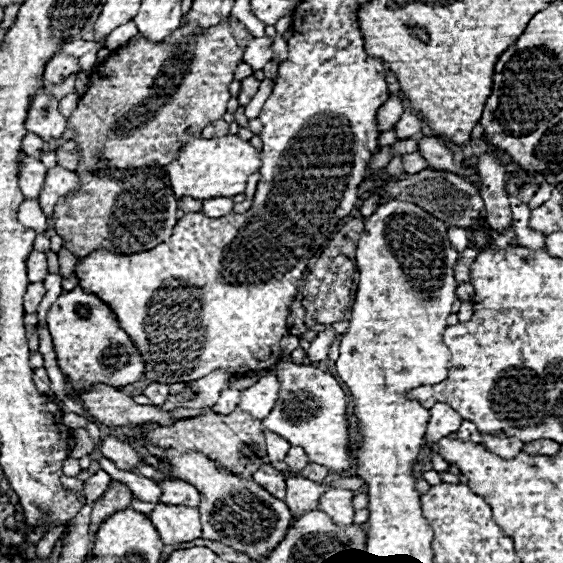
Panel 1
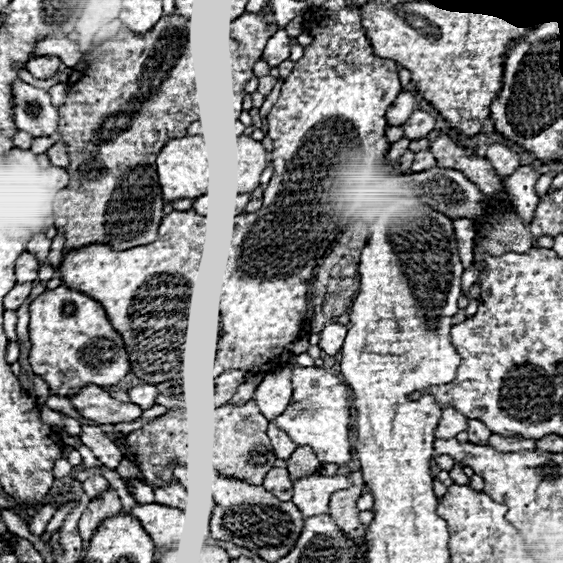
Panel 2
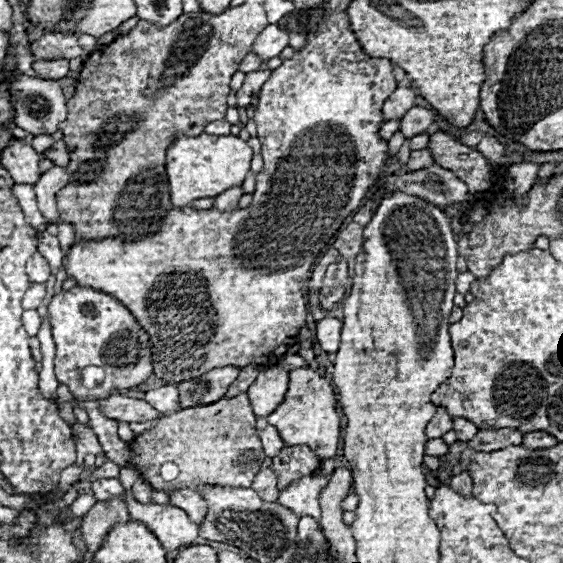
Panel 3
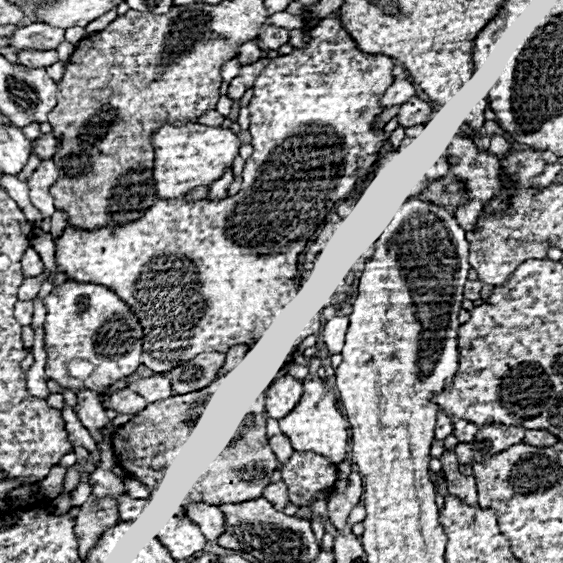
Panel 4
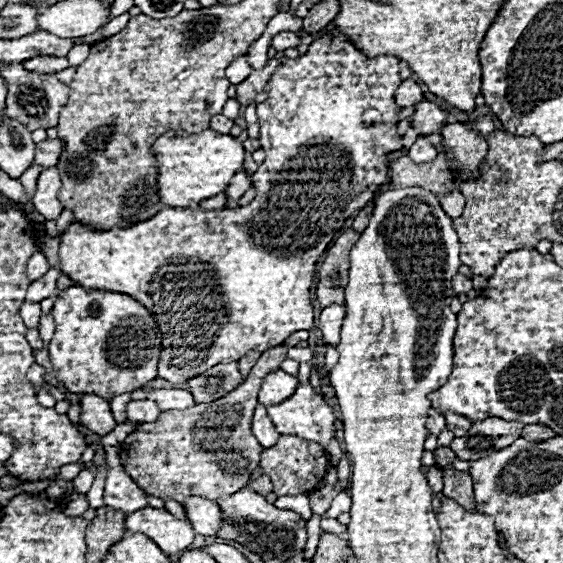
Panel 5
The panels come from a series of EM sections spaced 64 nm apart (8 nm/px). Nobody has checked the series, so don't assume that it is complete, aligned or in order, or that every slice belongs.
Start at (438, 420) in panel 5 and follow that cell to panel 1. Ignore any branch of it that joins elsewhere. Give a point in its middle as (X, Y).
(444, 421)

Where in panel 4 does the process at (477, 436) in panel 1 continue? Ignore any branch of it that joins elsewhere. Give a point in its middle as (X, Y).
(465, 431)

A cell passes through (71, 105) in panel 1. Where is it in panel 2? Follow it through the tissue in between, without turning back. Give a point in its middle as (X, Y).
(58, 93)

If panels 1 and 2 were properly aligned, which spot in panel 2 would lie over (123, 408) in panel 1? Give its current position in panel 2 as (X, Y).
(105, 407)

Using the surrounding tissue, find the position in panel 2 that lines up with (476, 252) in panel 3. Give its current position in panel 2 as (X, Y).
(481, 252)

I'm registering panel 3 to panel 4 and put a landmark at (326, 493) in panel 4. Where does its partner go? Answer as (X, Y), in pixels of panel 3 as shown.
(312, 482)

